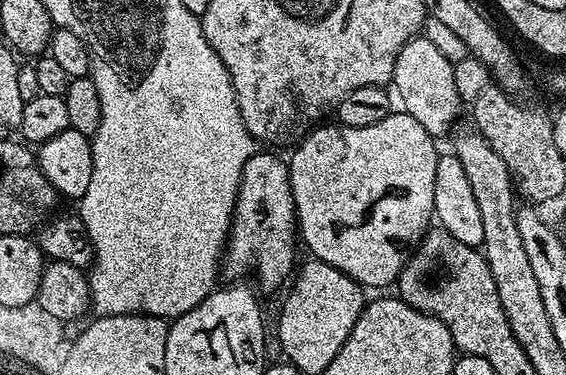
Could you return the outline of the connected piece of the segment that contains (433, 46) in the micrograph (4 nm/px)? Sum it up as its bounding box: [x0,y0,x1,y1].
[391,36,463,139]

